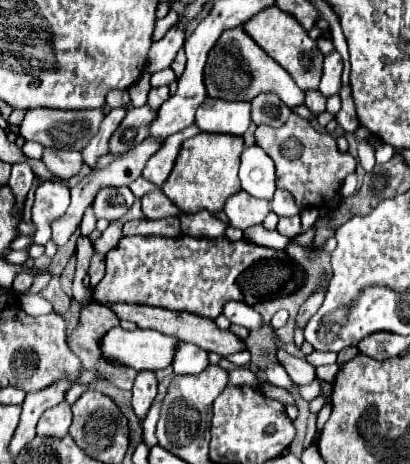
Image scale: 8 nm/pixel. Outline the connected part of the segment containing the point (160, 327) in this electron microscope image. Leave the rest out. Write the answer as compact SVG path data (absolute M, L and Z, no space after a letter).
M115 304L115 306L107 306L109 310L113 310L117 314L117 318L121 320L131 320L135 322L139 328L149 328L149 330L157 330L161 334L169 334L179 338L181 342L191 342L201 346L207 352L217 352L217 354L235 354L241 350L247 350L245 342L239 340L233 332L229 330L219 330L217 324L213 320L195 316L195 314L183 314L183 312L171 312L171 310L159 310L159 308L151 308L151 306L139 306L139 304Z

